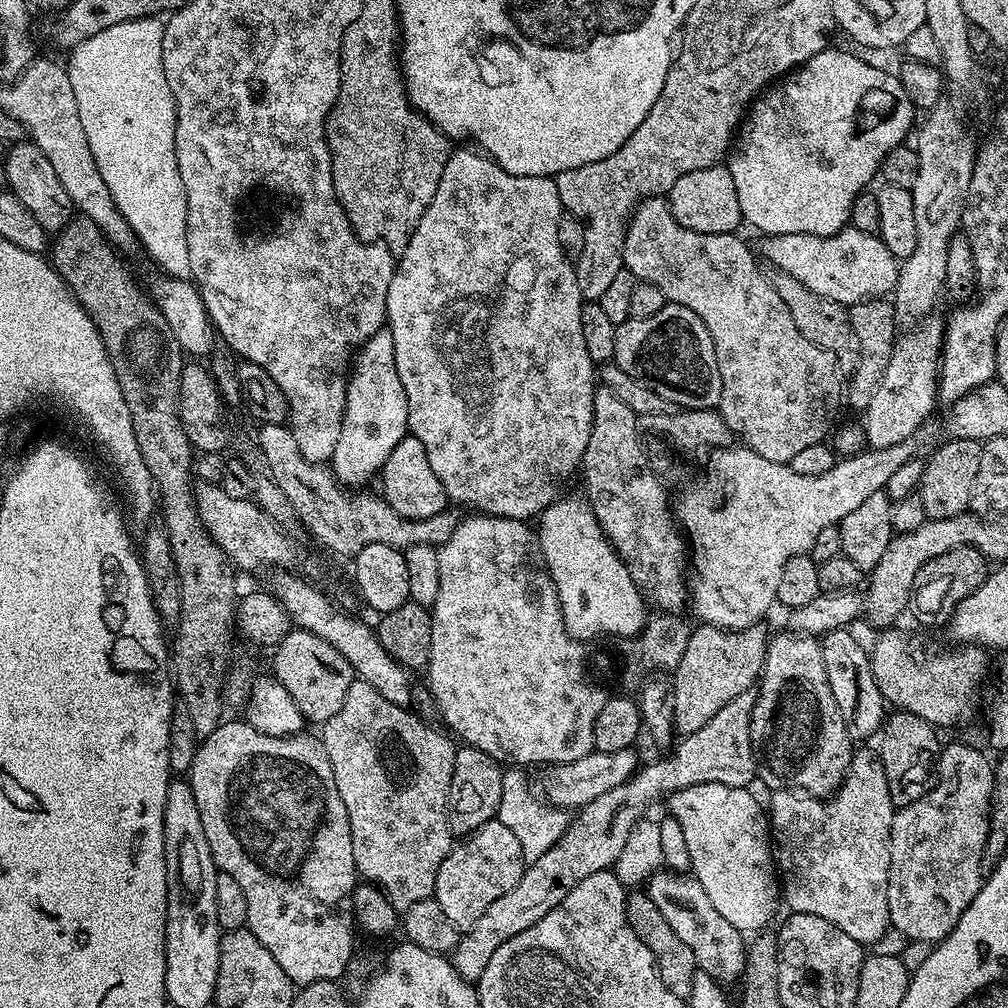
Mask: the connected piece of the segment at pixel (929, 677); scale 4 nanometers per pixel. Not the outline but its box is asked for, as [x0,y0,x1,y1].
[870,626,989,730]

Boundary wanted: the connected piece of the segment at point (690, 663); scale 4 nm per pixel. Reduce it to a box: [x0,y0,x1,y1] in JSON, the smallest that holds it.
[671,623,770,737]

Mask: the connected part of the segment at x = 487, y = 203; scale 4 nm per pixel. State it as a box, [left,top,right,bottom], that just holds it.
[386,146,598,522]

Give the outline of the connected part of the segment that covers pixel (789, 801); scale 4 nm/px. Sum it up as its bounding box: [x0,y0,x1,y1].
[766,746,894,946]

